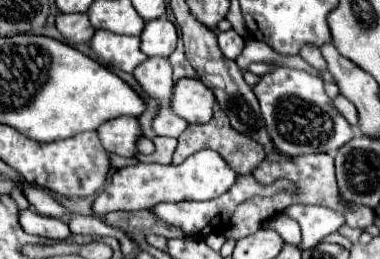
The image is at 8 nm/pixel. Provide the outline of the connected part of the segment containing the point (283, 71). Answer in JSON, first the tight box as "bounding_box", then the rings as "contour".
{"bounding_box":[253,66,353,156],"contour":[[[275,66],[269,74],[263,74],[253,86],[253,92],[261,106],[261,116],[271,142],[277,152],[285,156],[301,156],[313,152],[335,152],[353,138],[349,122],[337,112],[333,100],[323,90],[323,80],[311,76],[305,70],[293,70],[287,66]]]}

